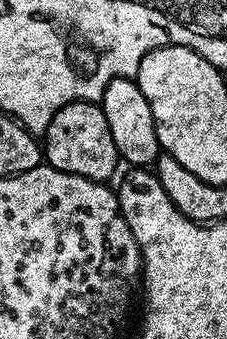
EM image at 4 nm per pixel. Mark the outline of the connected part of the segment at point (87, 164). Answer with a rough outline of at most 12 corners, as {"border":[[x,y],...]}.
{"border":[[99,104],[59,109],[42,135],[58,171],[107,182],[118,166]]}

